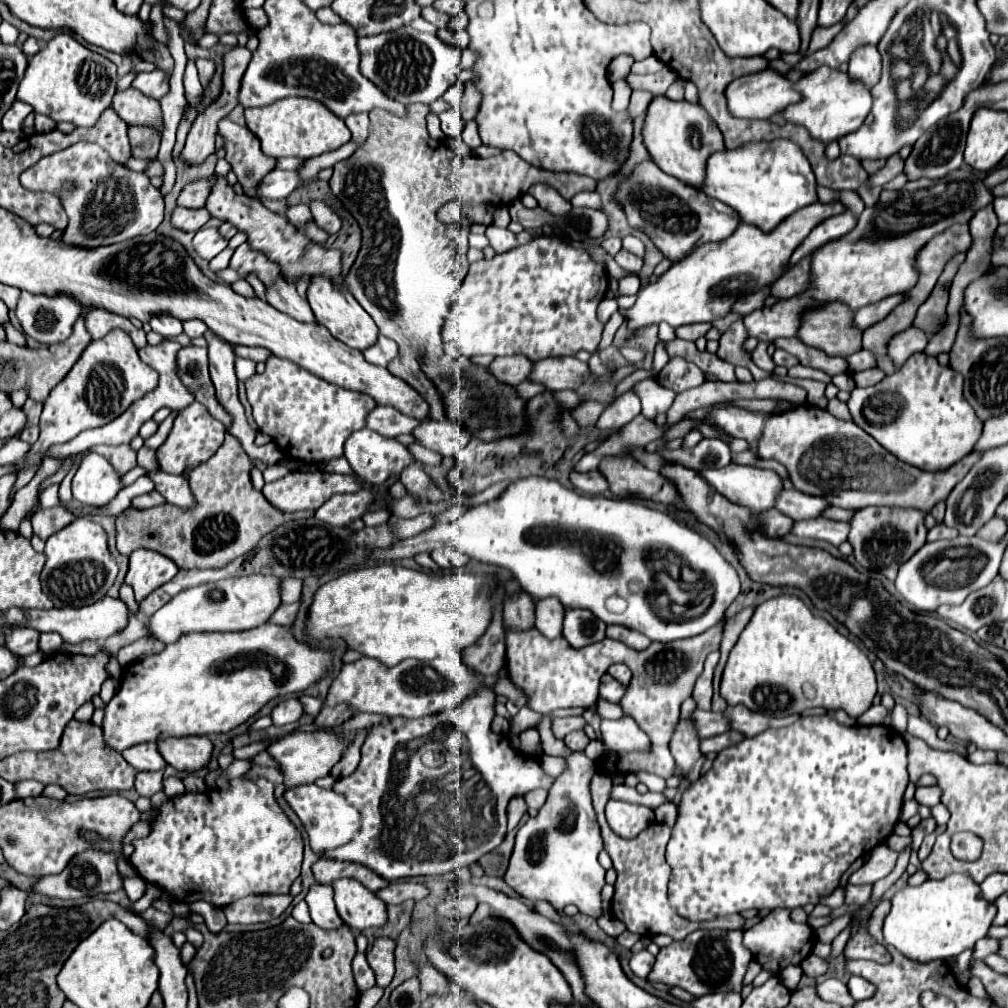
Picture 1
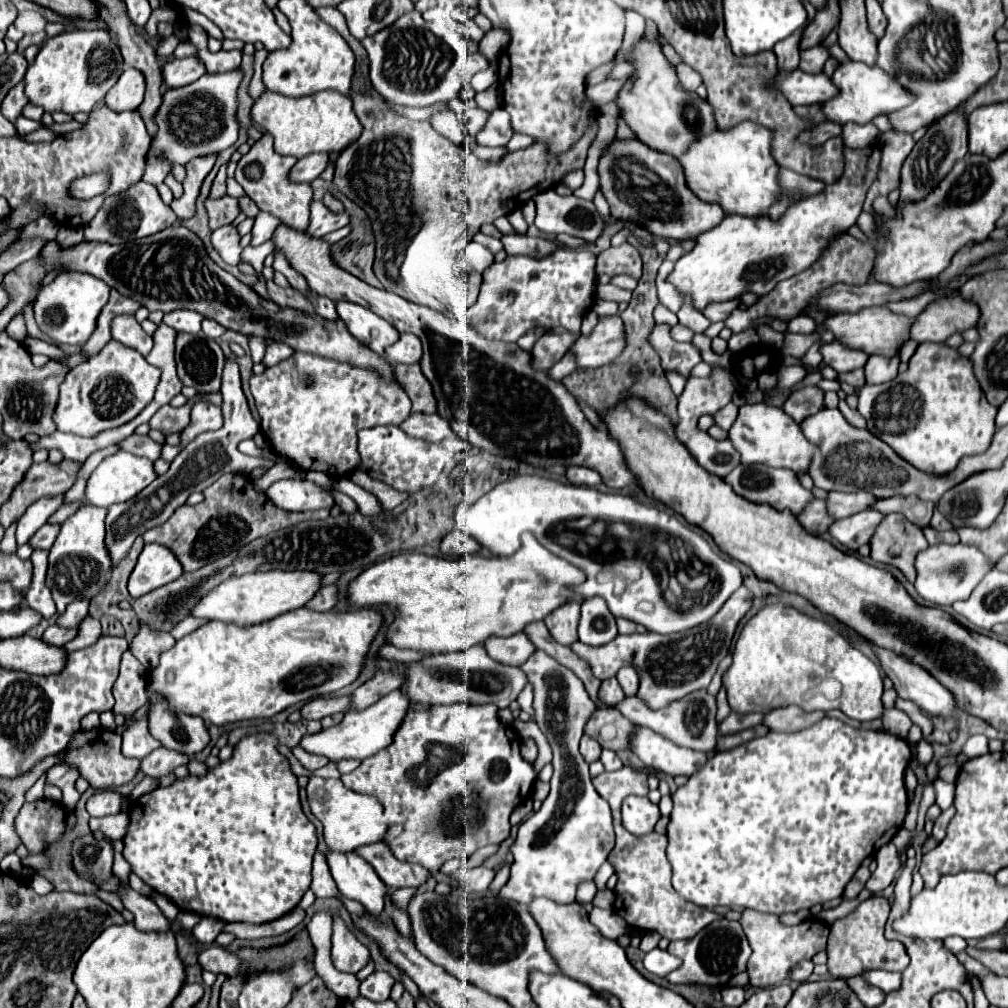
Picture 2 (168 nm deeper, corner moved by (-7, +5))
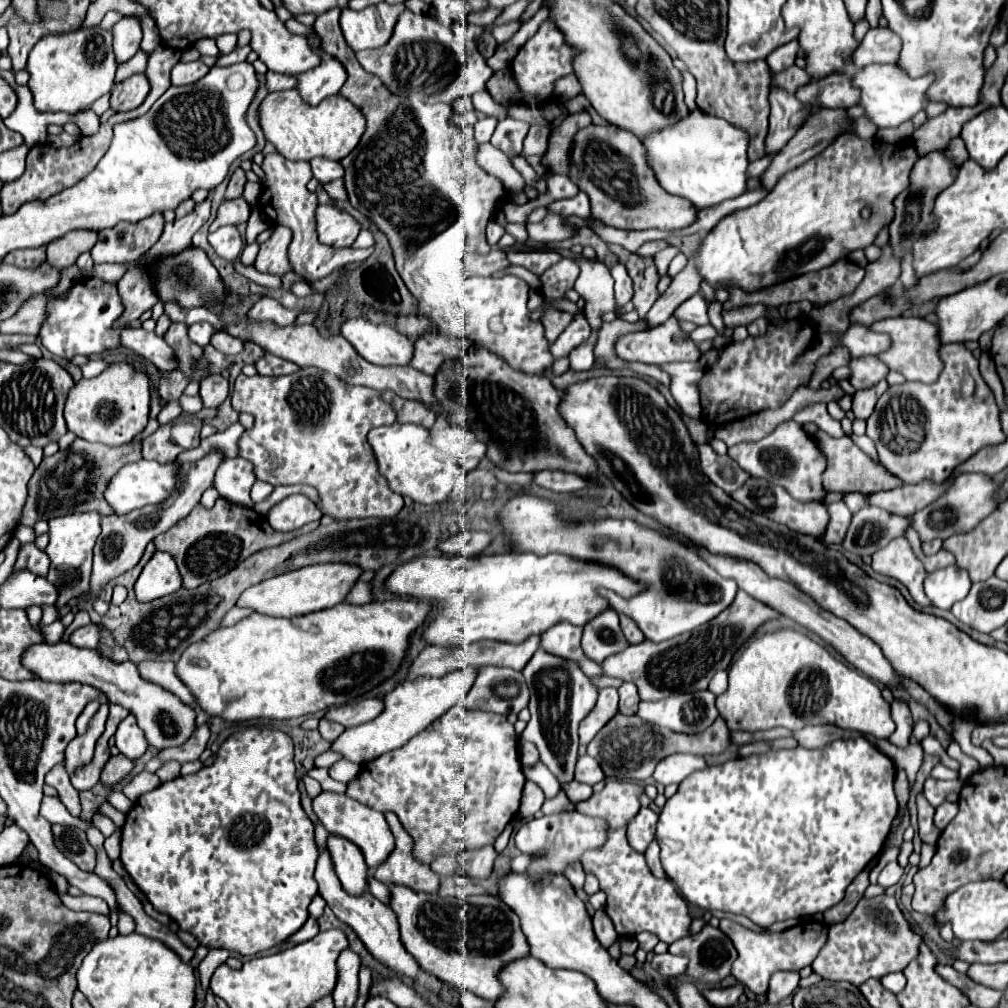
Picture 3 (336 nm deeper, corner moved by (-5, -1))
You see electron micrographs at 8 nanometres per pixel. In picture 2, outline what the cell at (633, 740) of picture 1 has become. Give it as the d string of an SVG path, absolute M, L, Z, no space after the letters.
M639 728L633 734L633 752L639 760L667 776L691 776L697 770L697 762L707 762L709 754L681 748L675 742L669 742L663 734L657 734L649 728Z

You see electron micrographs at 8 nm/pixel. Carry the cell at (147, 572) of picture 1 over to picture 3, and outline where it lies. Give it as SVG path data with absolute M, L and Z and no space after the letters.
M155 552L135 582L135 598L149 602L181 588L181 576L175 560L167 552Z

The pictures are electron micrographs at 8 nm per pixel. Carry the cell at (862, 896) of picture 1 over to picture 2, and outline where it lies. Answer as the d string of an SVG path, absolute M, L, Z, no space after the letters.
M893 842L885 844L875 854L875 860L877 860L877 870L871 874L871 878L865 884L865 888L869 888L873 894L885 890L895 880L899 868L901 868L901 860L899 860L899 854L897 854L897 848Z

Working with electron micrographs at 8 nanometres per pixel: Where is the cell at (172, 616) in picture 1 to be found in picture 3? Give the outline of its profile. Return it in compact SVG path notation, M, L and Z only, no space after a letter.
M315 564L307 568L299 568L269 580L263 580L251 588L247 588L239 600L235 602L237 608L251 608L259 614L277 616L277 618L295 618L309 612L331 608L343 602L345 594L351 590L355 580L359 578L359 568L351 568L347 564Z

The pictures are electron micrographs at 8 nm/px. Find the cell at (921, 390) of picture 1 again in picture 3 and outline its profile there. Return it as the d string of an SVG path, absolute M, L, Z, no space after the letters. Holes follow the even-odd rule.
M941 344L939 358L943 370L937 382L889 386L877 400L873 414L867 418L867 436L875 442L881 464L891 474L901 476L905 484L919 484L923 480L935 484L945 482L953 468L975 452L1005 440L999 408L995 408L993 392L979 374L977 358L963 344ZM963 374L975 378L975 394L969 398L961 396Z

